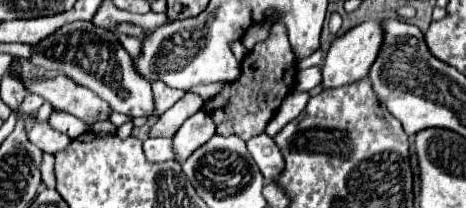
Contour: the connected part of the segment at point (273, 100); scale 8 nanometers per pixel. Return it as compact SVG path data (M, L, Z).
M272 24L270 34L264 42L258 42L242 60L240 76L234 82L228 82L214 98L206 100L204 110L214 118L218 134L238 136L244 142L254 134L262 134L274 114L280 110L284 98L296 88L296 68L298 60L288 42L286 26Z

